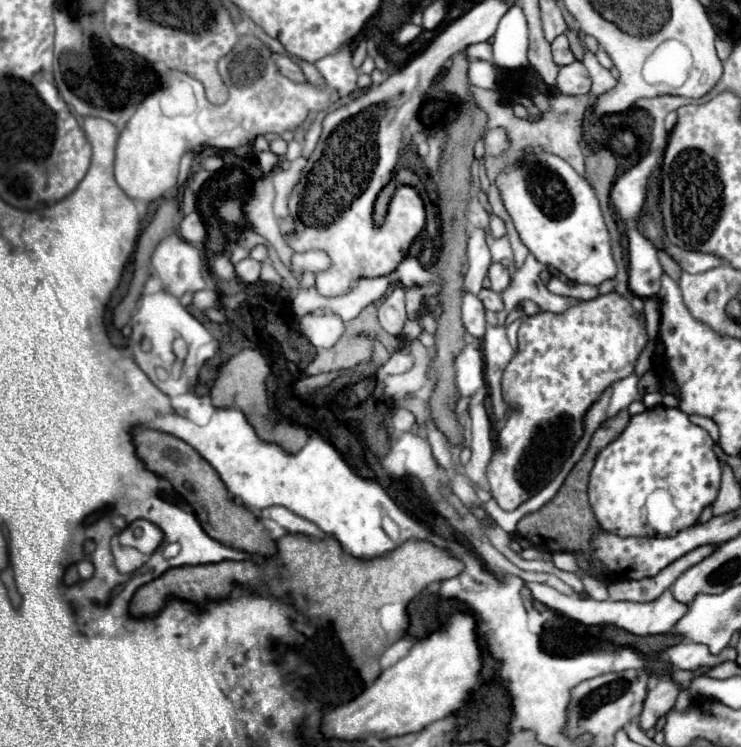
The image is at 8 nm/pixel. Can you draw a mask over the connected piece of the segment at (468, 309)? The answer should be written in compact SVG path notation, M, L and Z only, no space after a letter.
M464 295L464 303L462 303L462 321L466 331L476 337L482 339L486 333L486 319L484 319L484 305L476 295Z

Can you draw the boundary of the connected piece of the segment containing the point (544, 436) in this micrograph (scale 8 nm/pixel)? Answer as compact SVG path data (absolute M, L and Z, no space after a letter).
M616 291L598 295L590 301L580 301L568 307L564 313L536 313L526 317L518 331L518 353L508 363L502 379L504 399L508 405L516 407L514 411L518 411L518 415L510 415L506 425L500 429L500 449L494 451L488 465L490 491L500 509L514 511L560 471L572 443L576 443L576 439L582 435L582 419L588 407L608 385L634 373L634 365L646 345L648 331L644 313L636 313L630 301Z

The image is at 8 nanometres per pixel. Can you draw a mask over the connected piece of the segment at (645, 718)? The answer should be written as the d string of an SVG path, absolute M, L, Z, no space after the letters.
M660 679L658 685L648 691L648 695L644 699L642 715L638 719L638 725L642 731L652 729L656 725L656 721L674 707L678 691L680 691L678 685L672 681L666 681L666 679Z

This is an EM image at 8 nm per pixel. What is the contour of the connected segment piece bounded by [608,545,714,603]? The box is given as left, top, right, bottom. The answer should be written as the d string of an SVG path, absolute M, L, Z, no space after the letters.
M702 545L690 553L686 553L684 557L676 559L674 563L670 563L666 569L662 569L656 577L650 579L638 579L638 581L616 581L608 585L608 593L612 601L632 601L632 603L648 603L648 601L656 601L688 567L692 567L692 563L698 563L700 559L704 559L704 555L710 555L714 551L712 545Z

